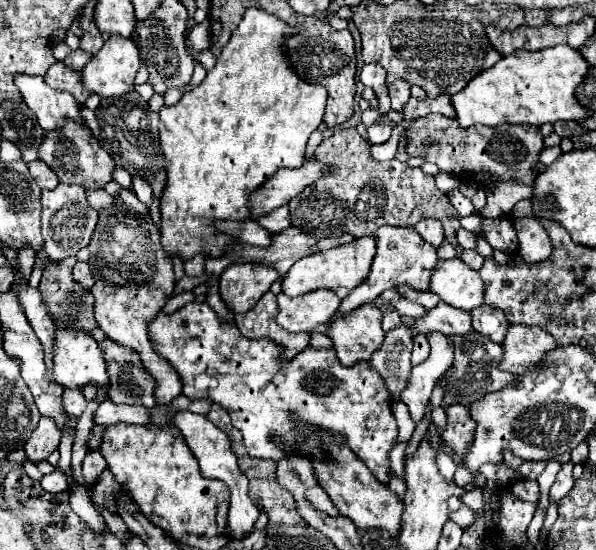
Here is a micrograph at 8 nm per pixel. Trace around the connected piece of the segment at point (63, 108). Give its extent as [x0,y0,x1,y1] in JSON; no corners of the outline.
[16,75,84,133]

